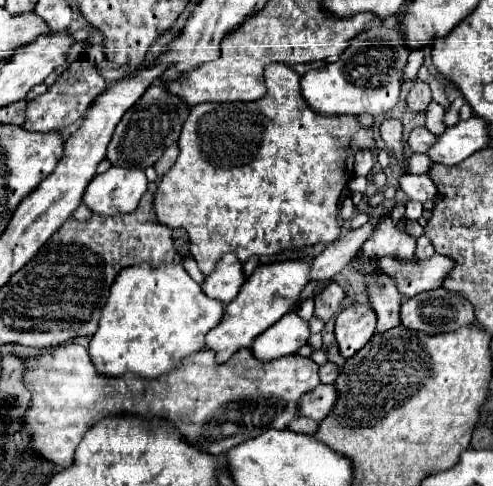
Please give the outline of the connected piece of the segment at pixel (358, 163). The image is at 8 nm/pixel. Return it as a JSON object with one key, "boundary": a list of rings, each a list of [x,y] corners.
{"boundary":[[[364,149],[363,151],[358,151],[355,156],[355,175],[356,176],[367,176],[371,173],[375,161],[373,159],[372,152],[370,150]]]}

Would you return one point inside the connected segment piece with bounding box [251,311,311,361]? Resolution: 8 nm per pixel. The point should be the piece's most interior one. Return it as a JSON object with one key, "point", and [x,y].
{"point":[291,333]}

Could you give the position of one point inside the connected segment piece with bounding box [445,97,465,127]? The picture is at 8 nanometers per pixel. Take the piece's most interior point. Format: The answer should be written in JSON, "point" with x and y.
{"point":[452,116]}

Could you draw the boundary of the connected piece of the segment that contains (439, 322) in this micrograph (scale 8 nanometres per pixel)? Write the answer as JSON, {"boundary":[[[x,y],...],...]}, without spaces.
{"boundary":[[[439,287],[405,299],[401,305],[401,323],[407,329],[435,335],[475,323],[475,313],[463,295]]]}

